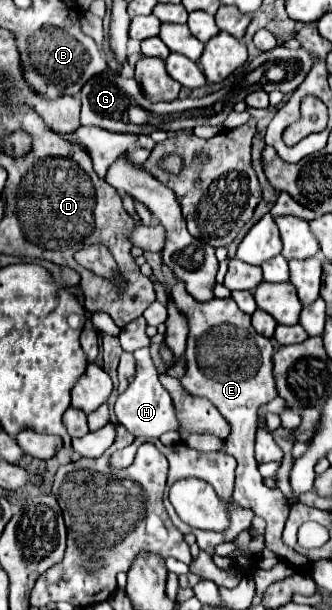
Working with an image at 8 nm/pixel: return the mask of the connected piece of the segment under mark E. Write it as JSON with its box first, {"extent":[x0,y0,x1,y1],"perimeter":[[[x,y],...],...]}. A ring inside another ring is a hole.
{"extent":[172,281,310,571],"perimeter":[[[180,281],[172,287],[172,301],[176,303],[178,311],[188,319],[188,347],[186,347],[186,361],[188,371],[180,379],[184,389],[190,395],[200,395],[212,401],[212,405],[226,417],[232,425],[232,433],[226,439],[226,453],[236,457],[236,487],[232,495],[232,503],[244,509],[254,511],[258,517],[266,521],[266,549],[276,553],[282,561],[290,563],[298,571],[310,569],[310,559],[306,555],[296,553],[294,549],[286,547],[282,541],[282,525],[286,523],[290,505],[288,499],[282,495],[280,489],[268,489],[262,483],[262,475],[258,473],[256,459],[254,459],[254,433],[258,427],[258,409],[260,405],[270,403],[276,393],[276,381],[272,377],[272,343],[254,331],[250,323],[250,315],[242,313],[238,305],[228,299],[212,299],[206,303],[194,301],[190,293],[186,293]]]}

